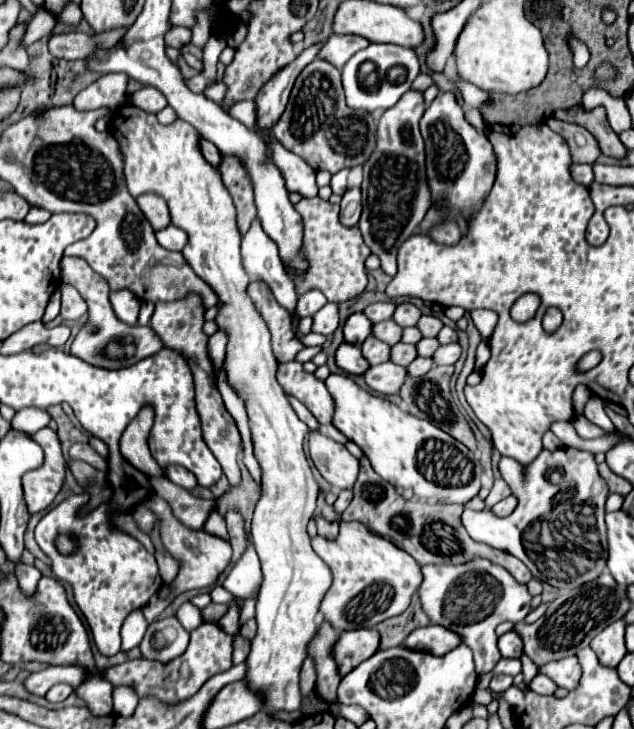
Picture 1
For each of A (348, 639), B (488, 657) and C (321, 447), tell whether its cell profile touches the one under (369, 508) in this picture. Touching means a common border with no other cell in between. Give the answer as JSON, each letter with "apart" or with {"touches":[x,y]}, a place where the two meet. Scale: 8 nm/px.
{"A":"apart","B":{"touches":[476,559]},"C":{"touches":[357,474]}}

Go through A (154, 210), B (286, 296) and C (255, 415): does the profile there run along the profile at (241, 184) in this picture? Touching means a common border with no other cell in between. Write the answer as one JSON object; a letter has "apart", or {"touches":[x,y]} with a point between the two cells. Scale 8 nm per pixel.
{"A":"apart","B":{"touches":[249,226]},"C":{"touches":[231,199]}}

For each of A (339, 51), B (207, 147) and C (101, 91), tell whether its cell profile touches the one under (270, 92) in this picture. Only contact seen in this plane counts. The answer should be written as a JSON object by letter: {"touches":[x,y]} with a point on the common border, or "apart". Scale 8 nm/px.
{"A":{"touches":[318,50]},"B":"apart","C":"apart"}

